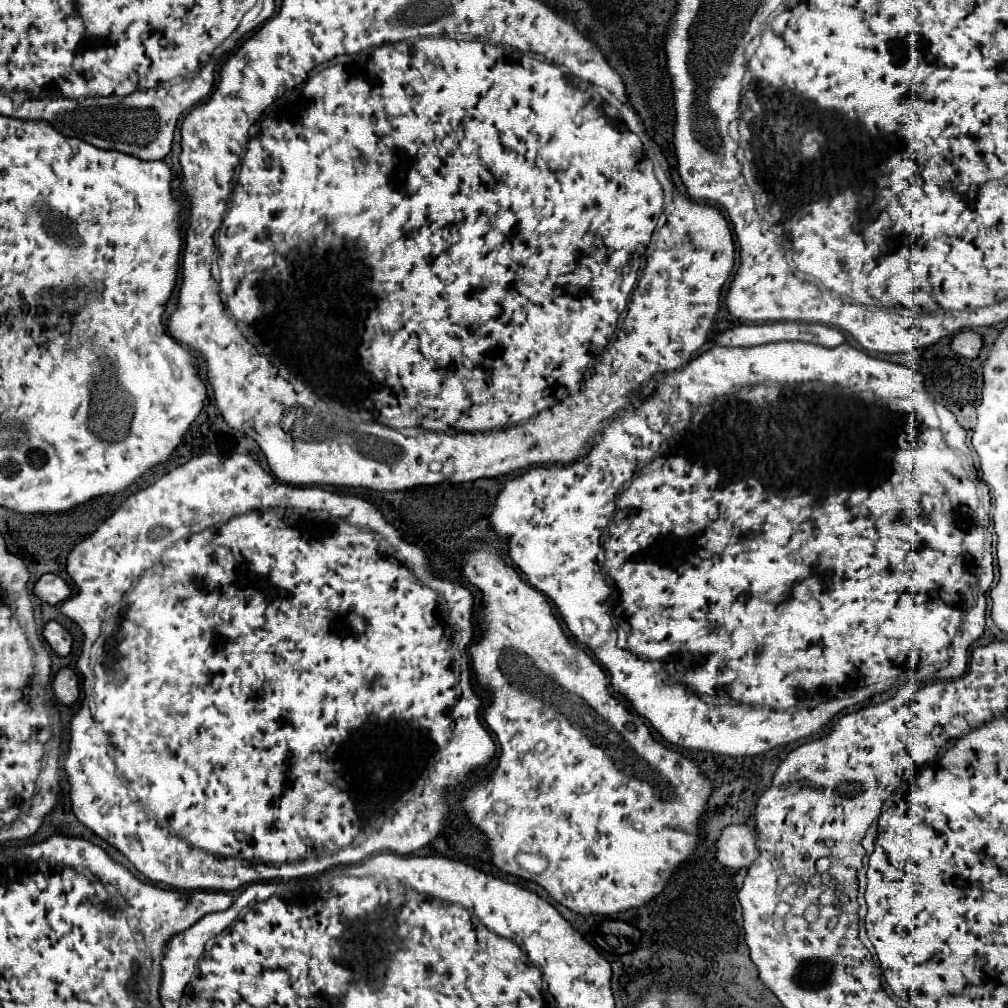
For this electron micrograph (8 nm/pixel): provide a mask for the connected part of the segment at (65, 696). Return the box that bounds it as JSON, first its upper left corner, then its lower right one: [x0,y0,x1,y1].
[53,668,81,704]

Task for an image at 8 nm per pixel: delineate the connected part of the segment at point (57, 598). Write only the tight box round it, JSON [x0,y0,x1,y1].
[35,574,71,604]

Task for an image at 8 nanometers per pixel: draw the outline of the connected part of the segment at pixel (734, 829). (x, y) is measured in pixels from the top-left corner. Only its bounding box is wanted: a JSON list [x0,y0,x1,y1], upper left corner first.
[715,824,759,870]

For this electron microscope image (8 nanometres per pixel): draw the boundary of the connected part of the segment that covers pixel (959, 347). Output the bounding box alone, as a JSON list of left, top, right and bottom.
[951,330,983,358]

